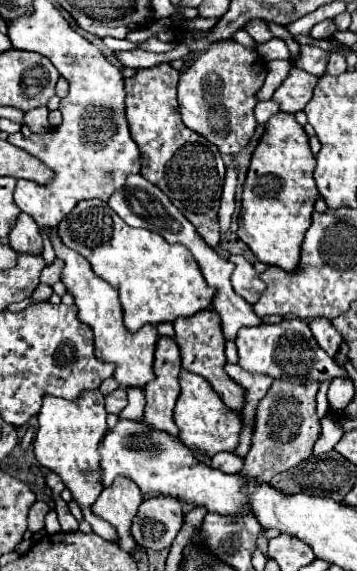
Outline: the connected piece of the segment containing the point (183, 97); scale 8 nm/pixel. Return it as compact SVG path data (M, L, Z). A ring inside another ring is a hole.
M229 41L199 55L179 79L179 113L183 123L195 133L217 145L221 155L239 153L255 131L253 107L255 93L261 89L267 75L267 65L257 51Z

